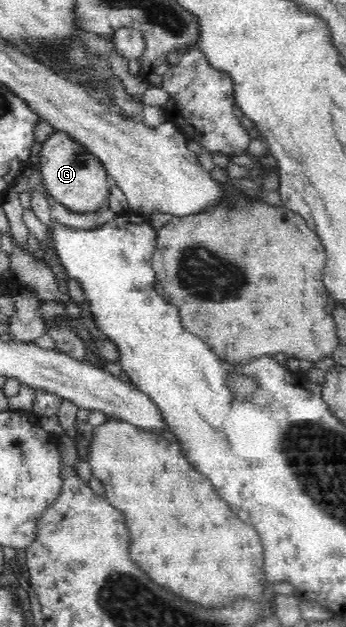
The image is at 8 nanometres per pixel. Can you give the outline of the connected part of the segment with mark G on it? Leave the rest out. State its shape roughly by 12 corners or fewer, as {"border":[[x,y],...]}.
{"border":[[54,129],[41,143],[43,191],[69,211],[103,209],[100,159]]}

